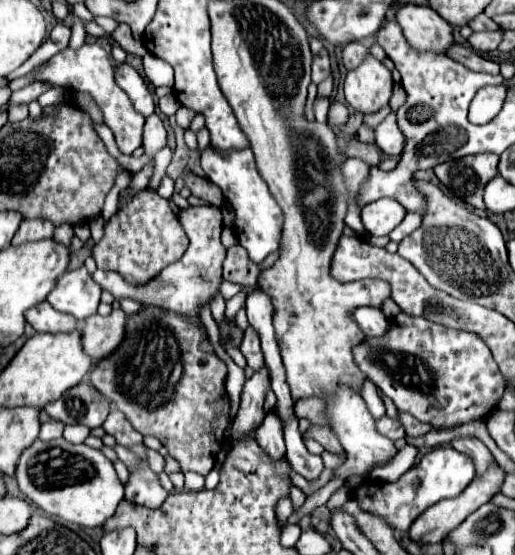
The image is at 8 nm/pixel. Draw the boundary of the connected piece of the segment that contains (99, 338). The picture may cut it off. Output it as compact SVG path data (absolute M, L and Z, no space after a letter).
M115 308L109 316L93 314L81 324L81 346L91 358L91 364L109 358L125 338L127 316L121 308Z

